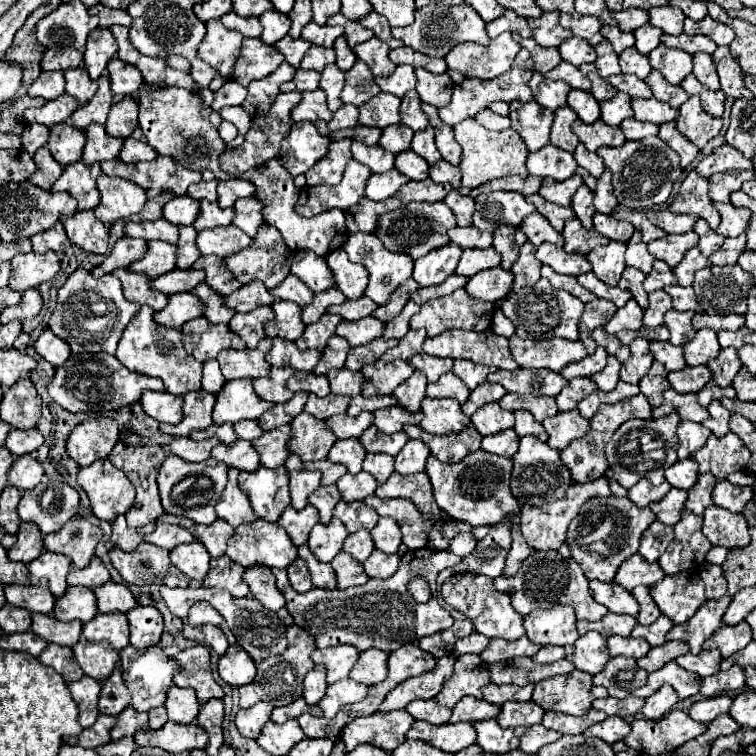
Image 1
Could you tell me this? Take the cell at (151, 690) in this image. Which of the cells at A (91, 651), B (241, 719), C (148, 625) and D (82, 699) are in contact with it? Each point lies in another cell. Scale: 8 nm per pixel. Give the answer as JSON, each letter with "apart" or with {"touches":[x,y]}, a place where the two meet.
{"A":{"touches":[119,658]},"B":"apart","C":{"touches":[142,648]},"D":"apart"}

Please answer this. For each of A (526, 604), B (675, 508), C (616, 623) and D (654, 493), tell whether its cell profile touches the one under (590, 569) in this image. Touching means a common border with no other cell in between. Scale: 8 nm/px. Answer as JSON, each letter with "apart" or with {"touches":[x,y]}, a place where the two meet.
{"A":{"touches":[581,568]},"B":{"touches":[653,512]},"C":"apart","D":{"touches":[636,505]}}

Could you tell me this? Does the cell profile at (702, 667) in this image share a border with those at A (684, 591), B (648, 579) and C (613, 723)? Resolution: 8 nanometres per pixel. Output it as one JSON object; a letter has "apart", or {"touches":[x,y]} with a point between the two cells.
{"A":"apart","B":"apart","C":"apart"}

